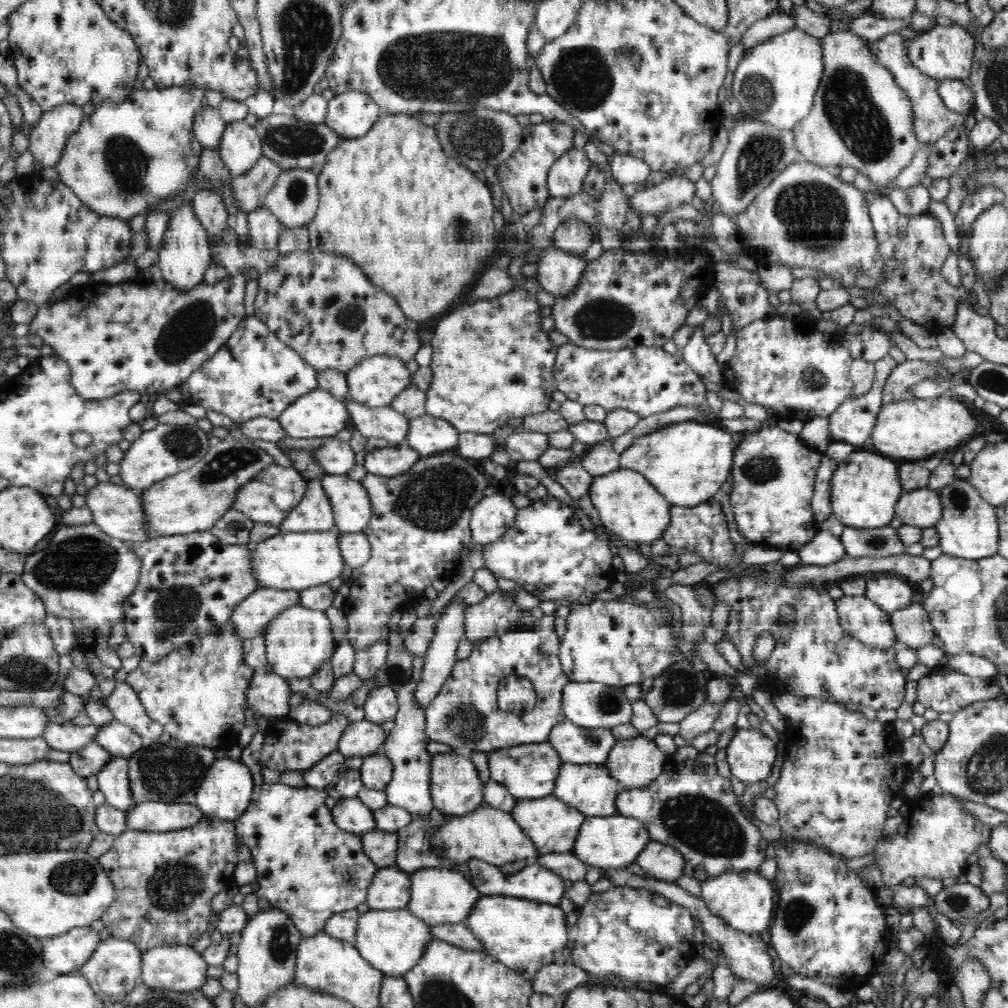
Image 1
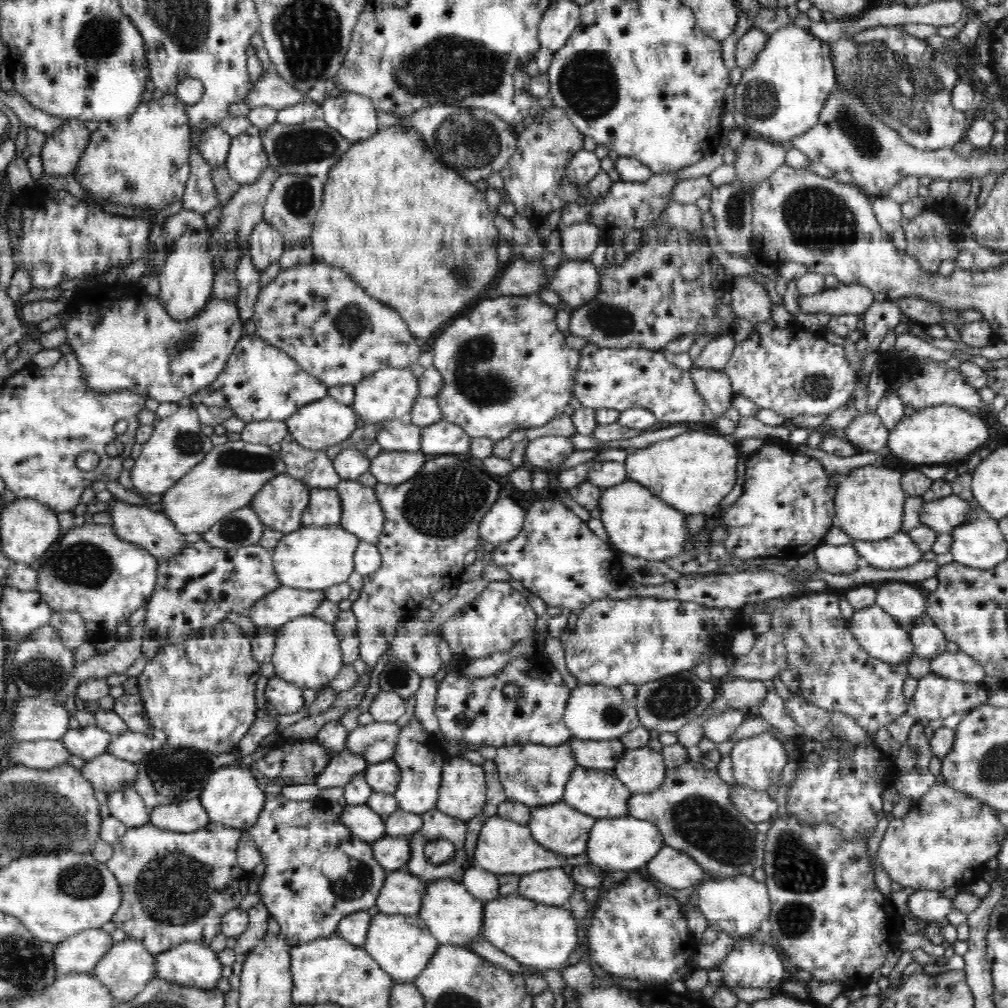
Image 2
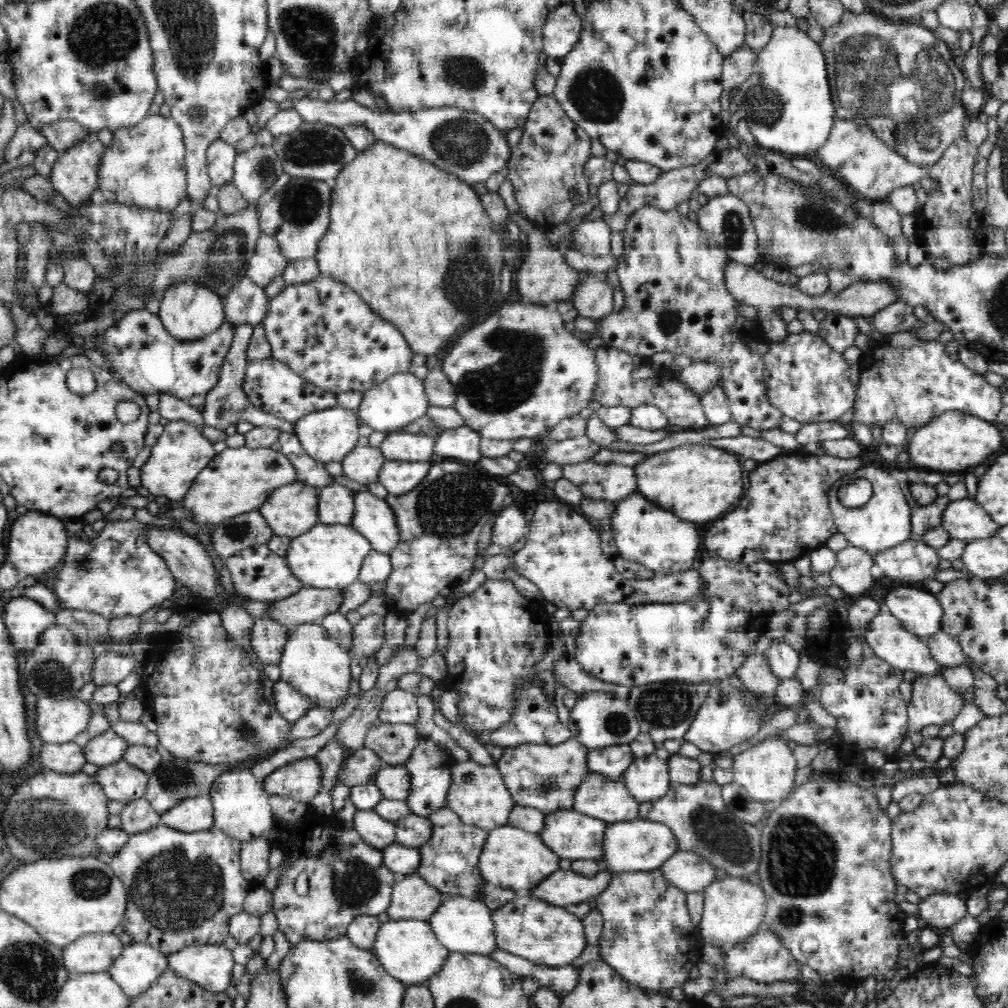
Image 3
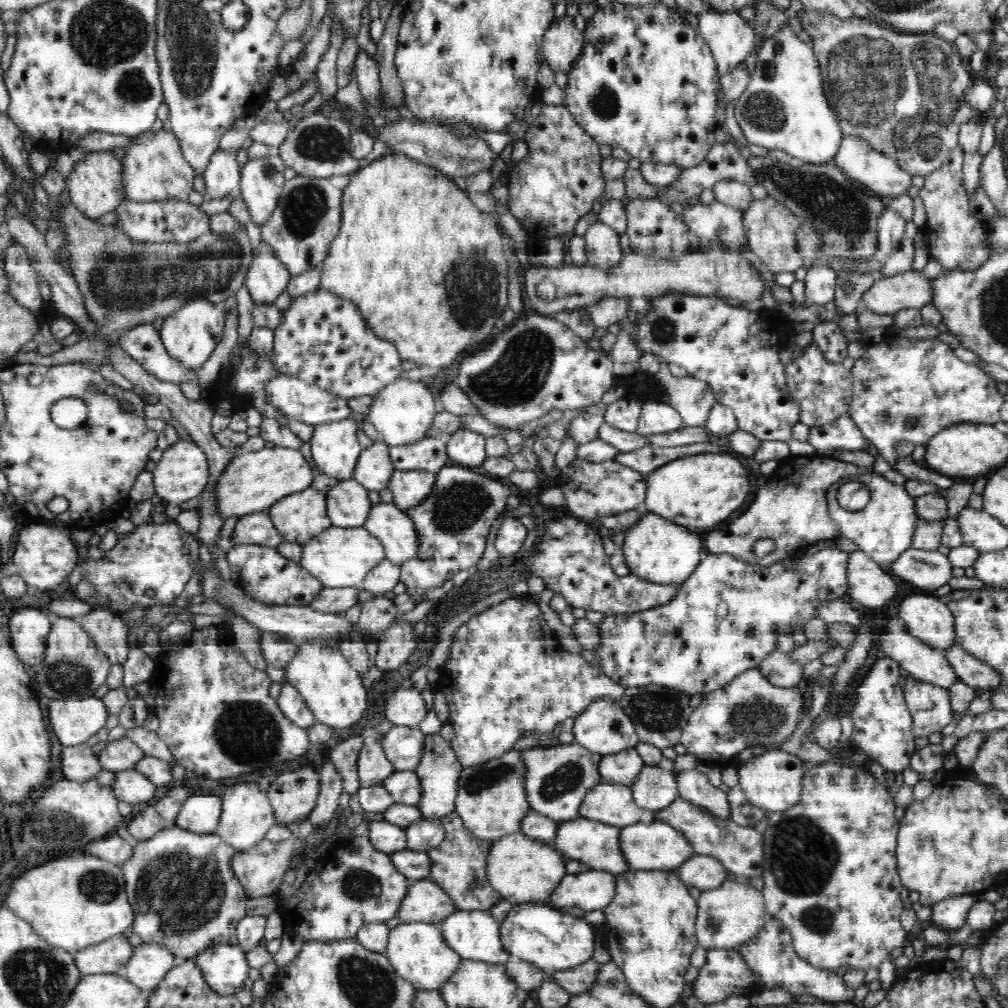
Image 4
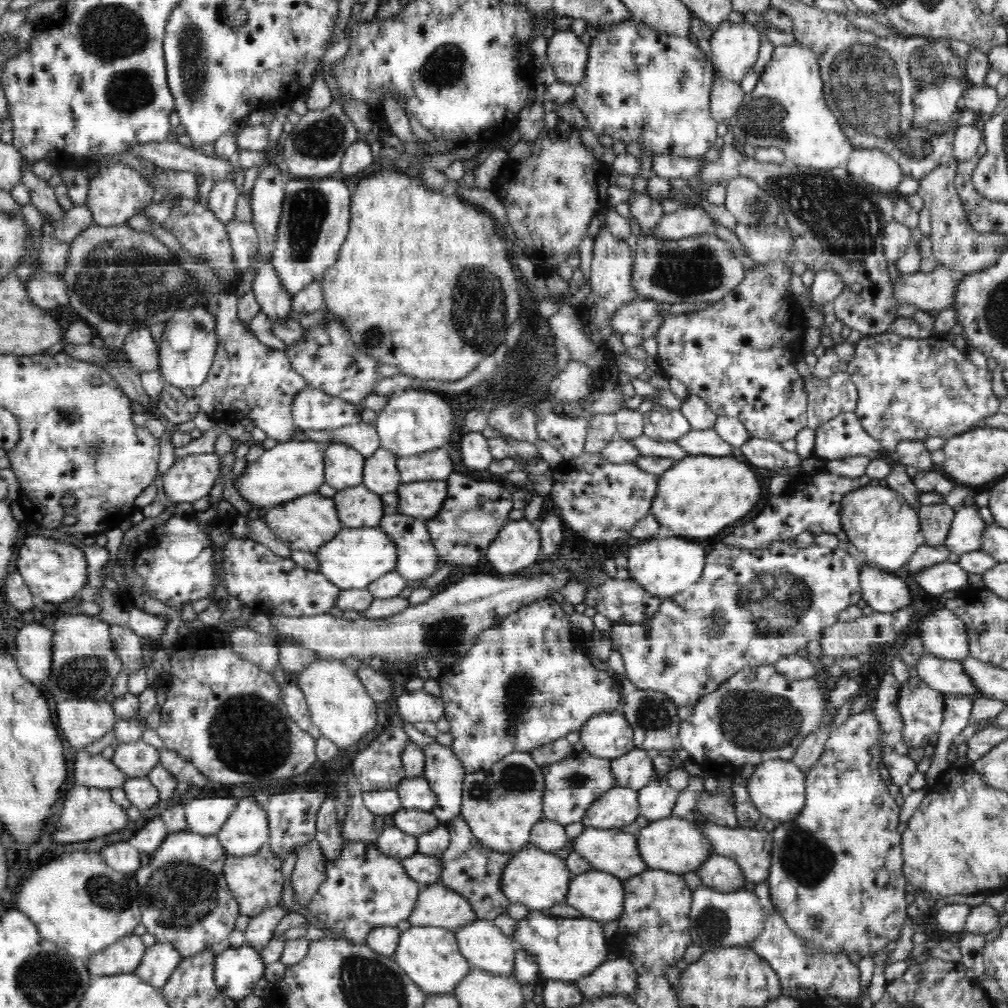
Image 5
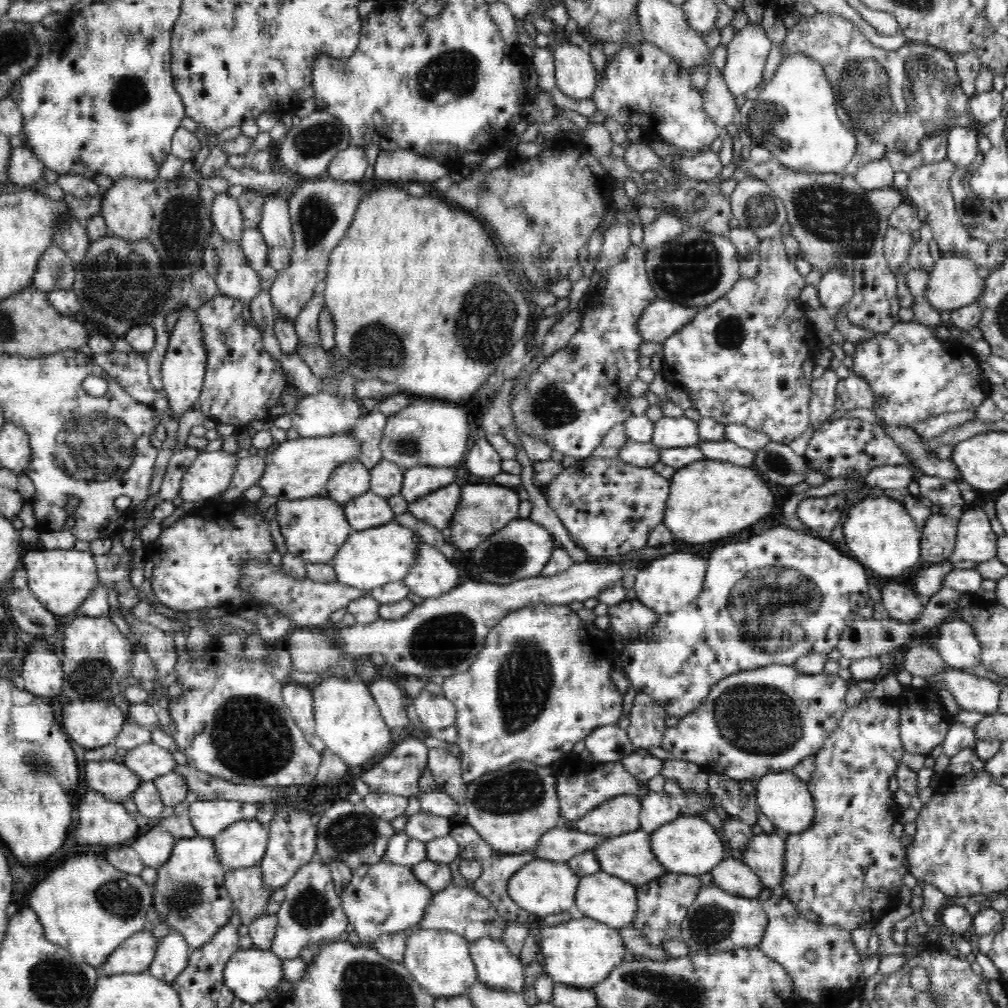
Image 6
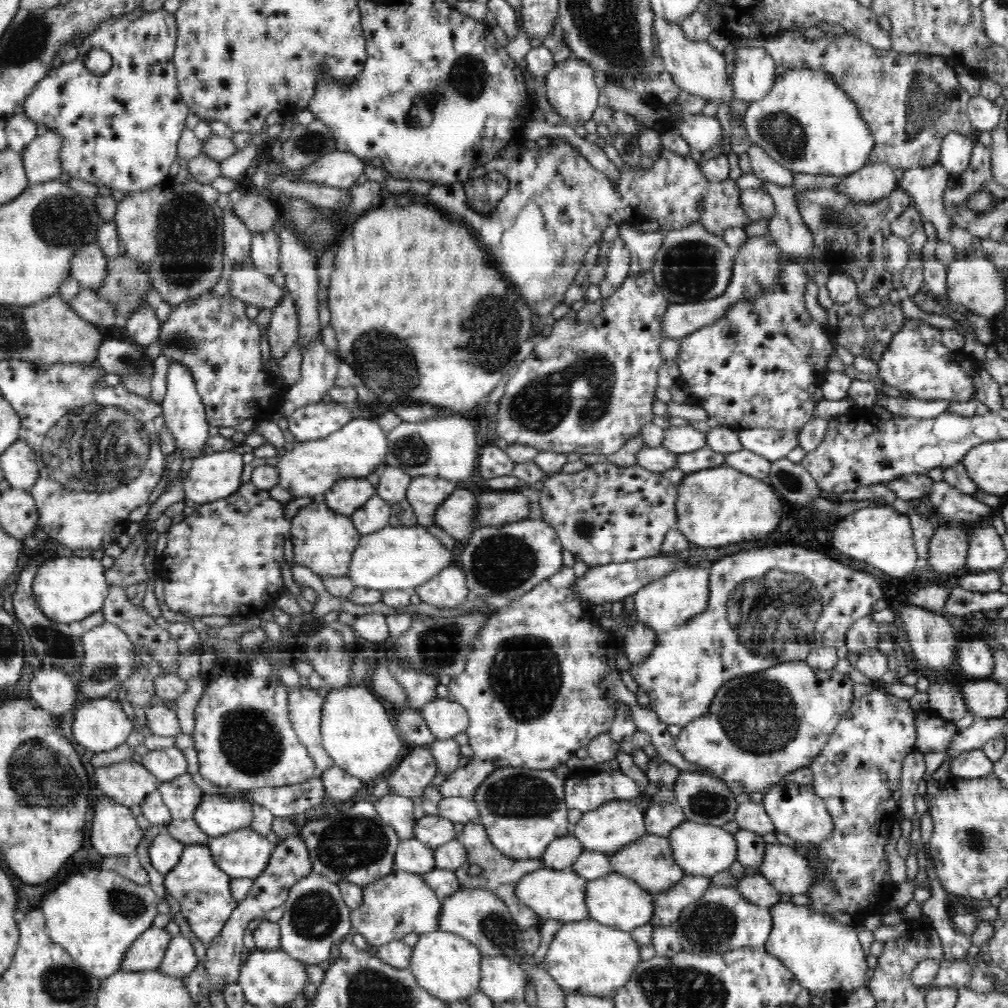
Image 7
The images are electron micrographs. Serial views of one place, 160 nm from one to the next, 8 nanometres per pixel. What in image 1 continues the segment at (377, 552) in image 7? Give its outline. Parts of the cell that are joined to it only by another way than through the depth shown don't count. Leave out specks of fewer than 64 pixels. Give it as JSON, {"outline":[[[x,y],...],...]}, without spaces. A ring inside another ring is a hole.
{"outline":[[[335,529],[313,532],[281,532],[272,536],[272,538],[266,538],[266,540],[258,542],[254,546],[250,553],[251,571],[260,587],[276,588],[278,590],[306,590],[311,586],[329,583],[333,578],[340,577],[345,560],[339,545],[340,534]]]}

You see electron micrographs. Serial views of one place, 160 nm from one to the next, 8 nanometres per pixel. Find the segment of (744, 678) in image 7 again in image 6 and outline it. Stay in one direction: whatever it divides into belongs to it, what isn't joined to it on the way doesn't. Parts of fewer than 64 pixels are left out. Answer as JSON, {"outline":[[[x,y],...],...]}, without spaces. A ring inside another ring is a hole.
{"outline":[[[771,664],[719,680],[694,712],[666,729],[660,747],[678,761],[696,762],[698,766],[720,762],[720,773],[738,782],[750,781],[756,776],[762,778],[768,772],[781,775],[791,771],[806,756],[820,751],[848,710],[845,696],[849,687],[842,677],[808,676],[808,680],[814,678],[814,684],[816,678],[820,678],[820,690],[816,690],[816,698],[812,698],[820,702],[804,702],[794,690],[794,682],[800,676],[802,672],[794,665]]]}

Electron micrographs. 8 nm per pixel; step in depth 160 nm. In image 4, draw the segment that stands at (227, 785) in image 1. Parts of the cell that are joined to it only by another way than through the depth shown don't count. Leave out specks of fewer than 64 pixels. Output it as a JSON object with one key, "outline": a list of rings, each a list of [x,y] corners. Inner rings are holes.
{"outline":[[[238,782],[232,784],[221,794],[223,807],[222,816],[215,833],[225,843],[234,847],[237,851],[247,851],[261,840],[264,840],[266,832],[276,824],[275,813],[269,804],[269,799],[264,792],[260,791],[258,783]]]}

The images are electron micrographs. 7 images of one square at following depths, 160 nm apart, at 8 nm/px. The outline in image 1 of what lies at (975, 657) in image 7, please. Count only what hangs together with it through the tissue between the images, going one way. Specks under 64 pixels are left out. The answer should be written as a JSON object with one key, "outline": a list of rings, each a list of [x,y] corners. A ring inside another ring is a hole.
{"outline":[[[883,574],[866,581],[865,595],[882,610],[891,613],[916,602],[918,589],[906,580]]]}

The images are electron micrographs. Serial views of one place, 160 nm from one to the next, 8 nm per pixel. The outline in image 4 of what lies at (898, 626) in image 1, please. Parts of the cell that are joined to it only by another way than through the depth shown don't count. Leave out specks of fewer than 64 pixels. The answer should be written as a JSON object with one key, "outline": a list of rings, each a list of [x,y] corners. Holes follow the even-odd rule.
{"outline":[[[954,643],[949,649],[944,649],[944,656],[948,659],[958,680],[968,684],[975,690],[992,689],[1003,684],[999,672],[996,672],[983,660],[972,656],[967,650]]]}

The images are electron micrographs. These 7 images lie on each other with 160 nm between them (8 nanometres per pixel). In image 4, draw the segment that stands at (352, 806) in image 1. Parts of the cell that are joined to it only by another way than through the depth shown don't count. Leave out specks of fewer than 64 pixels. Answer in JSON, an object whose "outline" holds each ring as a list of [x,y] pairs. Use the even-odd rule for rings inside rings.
{"outline":[[[368,818],[368,821],[367,836],[376,850],[391,854],[406,848],[407,842],[404,828],[383,819]]]}

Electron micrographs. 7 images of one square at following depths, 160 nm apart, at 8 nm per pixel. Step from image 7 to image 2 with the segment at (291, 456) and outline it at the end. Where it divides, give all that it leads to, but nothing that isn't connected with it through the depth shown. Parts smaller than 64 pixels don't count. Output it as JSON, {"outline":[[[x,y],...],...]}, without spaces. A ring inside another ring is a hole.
{"outline":[[[242,439],[227,441],[213,446],[202,462],[163,492],[161,512],[174,522],[178,532],[202,534],[229,512],[249,506],[252,497],[268,480],[286,472],[287,464],[280,452],[272,451],[268,445],[247,443]]]}

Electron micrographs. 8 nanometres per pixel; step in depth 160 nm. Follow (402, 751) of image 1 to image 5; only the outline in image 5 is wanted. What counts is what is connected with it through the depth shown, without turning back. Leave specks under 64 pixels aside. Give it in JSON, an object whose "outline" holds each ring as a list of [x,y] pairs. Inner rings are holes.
{"outline":[[[438,742],[424,746],[425,768],[423,778],[436,795],[436,808],[431,814],[441,824],[461,815],[463,784],[466,776],[461,761],[448,746]]]}

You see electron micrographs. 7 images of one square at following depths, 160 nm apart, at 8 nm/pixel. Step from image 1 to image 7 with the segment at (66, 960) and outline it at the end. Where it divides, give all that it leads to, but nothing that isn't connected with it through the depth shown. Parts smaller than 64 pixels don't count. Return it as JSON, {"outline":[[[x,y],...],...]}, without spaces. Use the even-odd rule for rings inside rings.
{"outline":[[[150,927],[144,931],[123,958],[124,972],[156,971],[158,970],[171,937],[165,928]]]}

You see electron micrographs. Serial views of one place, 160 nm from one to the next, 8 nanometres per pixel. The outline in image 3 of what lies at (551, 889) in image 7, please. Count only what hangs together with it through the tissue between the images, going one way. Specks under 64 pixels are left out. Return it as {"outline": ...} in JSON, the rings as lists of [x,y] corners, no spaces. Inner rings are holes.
{"outline":[[[512,825],[493,828],[488,833],[488,838],[483,846],[483,851],[479,856],[479,870],[489,887],[502,887],[514,890],[518,894],[529,894],[543,883],[548,877],[560,870],[561,858],[547,844],[543,843],[538,833],[531,833],[520,830]]]}

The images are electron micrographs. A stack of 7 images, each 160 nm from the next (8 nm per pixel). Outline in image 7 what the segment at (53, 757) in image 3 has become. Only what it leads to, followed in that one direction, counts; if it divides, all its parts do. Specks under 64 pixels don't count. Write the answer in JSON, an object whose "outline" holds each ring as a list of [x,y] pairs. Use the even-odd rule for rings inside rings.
{"outline":[[[127,760],[98,768],[94,775],[97,788],[105,797],[128,808],[144,804],[147,796],[161,783],[143,765]]]}

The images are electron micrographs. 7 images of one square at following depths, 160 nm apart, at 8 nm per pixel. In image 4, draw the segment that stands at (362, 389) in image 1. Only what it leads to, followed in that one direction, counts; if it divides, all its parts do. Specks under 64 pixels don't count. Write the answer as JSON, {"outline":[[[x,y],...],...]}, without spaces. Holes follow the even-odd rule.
{"outline":[[[398,377],[381,392],[372,396],[372,399],[374,402],[367,412],[367,420],[379,432],[380,440],[389,444],[390,447],[402,447],[403,444],[420,442],[426,438],[426,431],[437,413],[435,390],[428,379],[412,381]]]}

